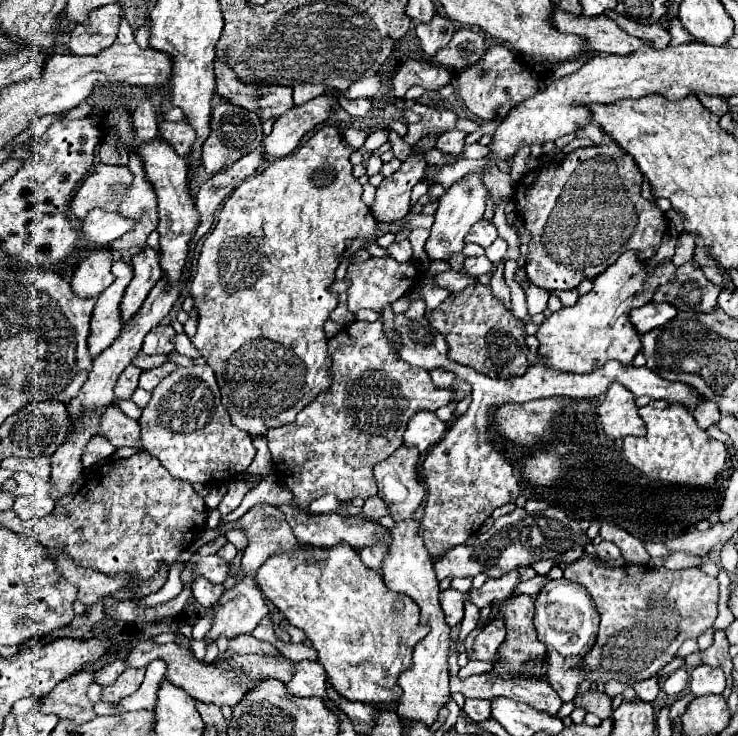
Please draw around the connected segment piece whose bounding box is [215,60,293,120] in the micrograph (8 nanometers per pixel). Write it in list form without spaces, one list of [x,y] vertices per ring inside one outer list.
[[[215,64],[217,76],[217,94],[229,98],[233,104],[243,106],[251,112],[257,112],[261,120],[279,118],[293,106],[289,86],[251,86],[239,82],[235,72],[225,64]]]

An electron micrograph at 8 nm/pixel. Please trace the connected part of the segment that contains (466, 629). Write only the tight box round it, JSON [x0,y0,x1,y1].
[459,600,479,642]

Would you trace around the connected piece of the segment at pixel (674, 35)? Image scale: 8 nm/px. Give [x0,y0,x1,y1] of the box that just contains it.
[667,2,695,46]

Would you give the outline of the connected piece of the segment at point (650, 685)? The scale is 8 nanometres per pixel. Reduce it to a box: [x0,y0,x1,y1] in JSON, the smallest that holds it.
[633,678,659,702]

